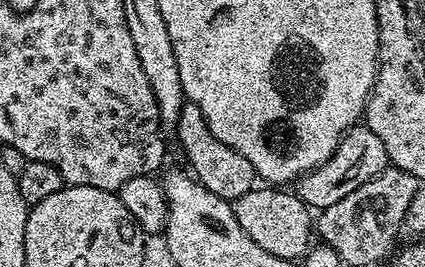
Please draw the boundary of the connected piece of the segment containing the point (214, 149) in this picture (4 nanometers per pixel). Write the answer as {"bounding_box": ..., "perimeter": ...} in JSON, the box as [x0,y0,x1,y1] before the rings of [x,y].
{"bounding_box":[173,100,257,203],"perimeter":[[[184,100],[181,115],[173,131],[179,135],[179,143],[191,164],[189,169],[195,180],[213,191],[213,195],[233,203],[238,197],[245,195],[245,191],[256,188],[257,178],[253,163],[249,163],[245,155],[233,151],[233,147],[221,143],[221,139],[217,139],[217,135],[209,131],[209,123],[205,123],[205,115],[201,115],[201,107],[197,107],[197,103]]]}

